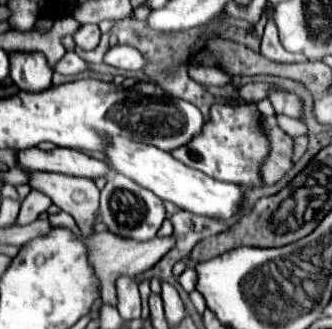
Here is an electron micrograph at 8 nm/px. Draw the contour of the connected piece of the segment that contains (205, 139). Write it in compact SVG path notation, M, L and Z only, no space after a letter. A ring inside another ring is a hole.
M213 104L211 117L205 122L199 136L195 136L189 144L173 150L173 158L183 162L189 168L195 168L215 180L249 186L261 186L259 180L259 164L269 152L267 138L257 130L257 122L253 120L257 114L255 104Z

